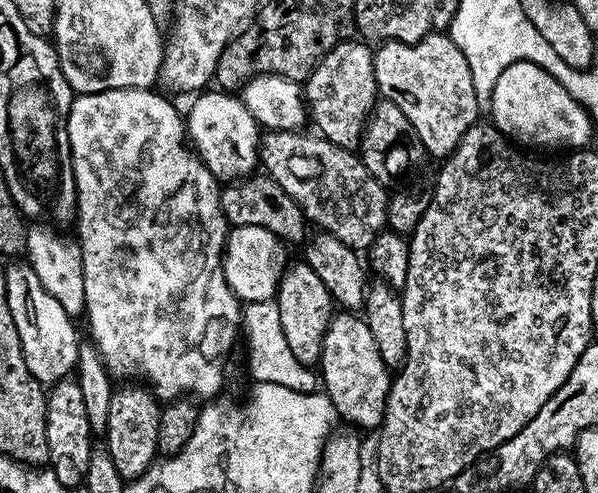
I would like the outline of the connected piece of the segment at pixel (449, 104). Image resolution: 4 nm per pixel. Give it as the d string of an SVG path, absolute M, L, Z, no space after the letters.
M443 31L423 36L417 44L383 41L374 52L374 72L379 95L394 102L394 106L410 118L410 126L414 126L429 157L451 156L472 125L477 123L479 116L476 115L481 115L470 66L451 35Z

